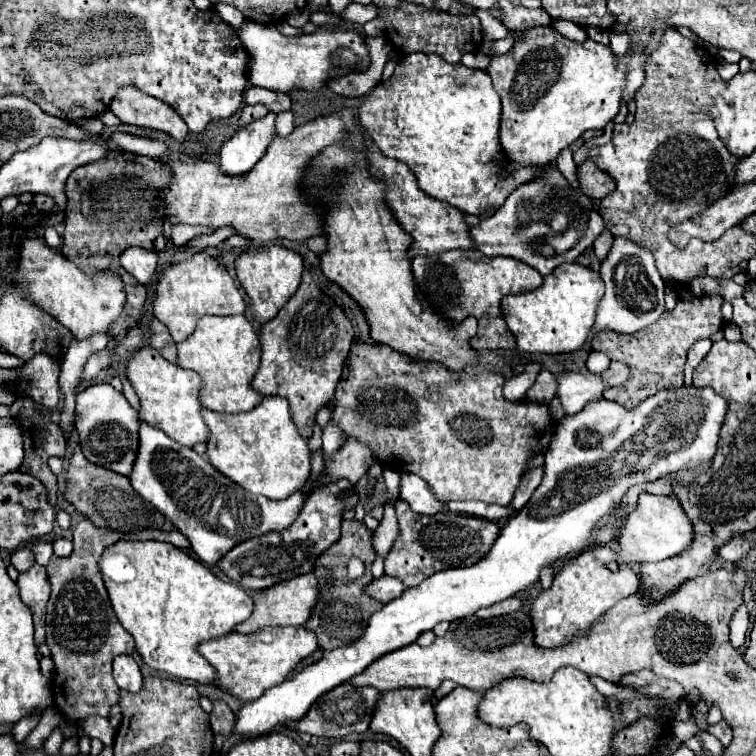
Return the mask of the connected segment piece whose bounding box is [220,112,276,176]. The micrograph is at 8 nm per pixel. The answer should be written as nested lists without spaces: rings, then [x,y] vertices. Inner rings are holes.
[[[268,112],[260,120],[252,120],[248,126],[234,132],[220,150],[220,166],[224,172],[240,176],[252,170],[252,166],[264,156],[268,144],[276,136],[276,114]]]

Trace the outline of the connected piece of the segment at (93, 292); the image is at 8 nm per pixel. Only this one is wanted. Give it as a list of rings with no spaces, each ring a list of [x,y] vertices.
[[[24,240],[18,256],[18,270],[14,282],[22,288],[24,298],[34,302],[46,314],[66,326],[78,340],[88,338],[92,332],[106,334],[112,320],[116,320],[124,308],[124,288],[116,274],[100,272],[96,278],[88,278],[78,270],[60,250],[46,246],[42,240]]]

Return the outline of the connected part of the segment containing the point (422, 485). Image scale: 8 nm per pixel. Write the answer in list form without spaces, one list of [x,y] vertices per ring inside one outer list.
[[[400,474],[400,498],[410,504],[410,508],[418,514],[438,514],[444,510],[444,502],[432,498],[428,484],[416,474]]]

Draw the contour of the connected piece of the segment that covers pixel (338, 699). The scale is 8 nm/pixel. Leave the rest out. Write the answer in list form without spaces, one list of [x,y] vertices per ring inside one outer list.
[[[340,684],[332,688],[328,694],[324,694],[320,700],[316,700],[314,706],[310,706],[310,710],[304,714],[304,718],[300,718],[298,722],[290,722],[290,730],[308,732],[312,736],[316,734],[324,738],[342,738],[342,736],[348,736],[350,732],[366,732],[378,694],[380,692],[370,686],[356,688],[350,684]]]

